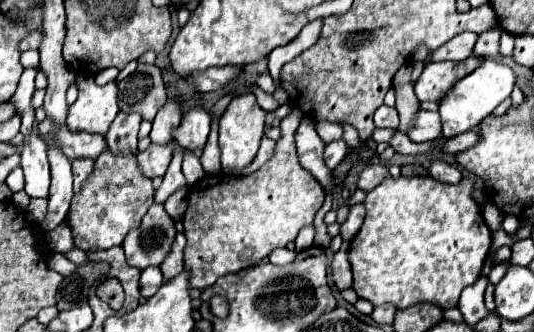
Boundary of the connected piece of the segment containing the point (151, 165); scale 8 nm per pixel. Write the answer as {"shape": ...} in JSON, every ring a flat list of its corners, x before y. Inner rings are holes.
{"shape":[[151,143,147,151,137,153,137,163,139,163,143,175,149,179,153,179,157,175,165,175,167,165,169,165,171,155,173,155,173,149,175,149,175,143,169,143,165,147]]}

